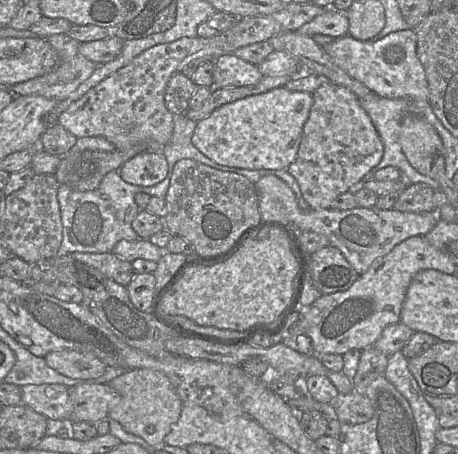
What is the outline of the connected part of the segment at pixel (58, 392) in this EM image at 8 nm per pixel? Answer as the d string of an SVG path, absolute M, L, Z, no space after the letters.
M27 384L21 387L22 404L34 411L54 420L69 420L73 411L73 404L68 394L68 387L62 384Z

